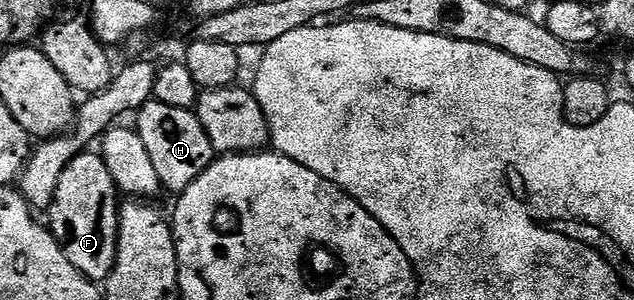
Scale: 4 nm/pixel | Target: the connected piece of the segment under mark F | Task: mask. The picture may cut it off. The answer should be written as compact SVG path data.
M85 152L70 160L66 172L62 172L62 180L58 180L58 192L54 192L50 207L50 229L66 252L66 260L70 260L78 272L97 284L110 276L116 263L120 227L120 206L116 198L118 191L104 159L99 153Z

